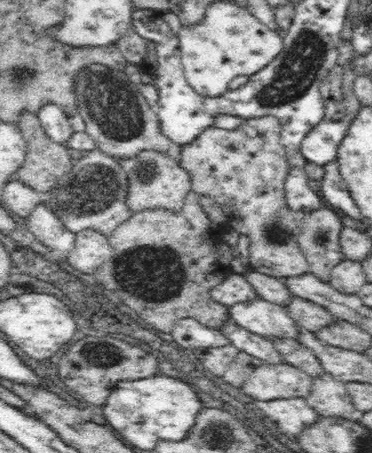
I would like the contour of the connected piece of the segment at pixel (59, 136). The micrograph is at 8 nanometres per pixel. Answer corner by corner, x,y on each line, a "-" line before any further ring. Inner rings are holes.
47,103
36,115
46,136
53,142
66,146
74,131
65,111
57,103

